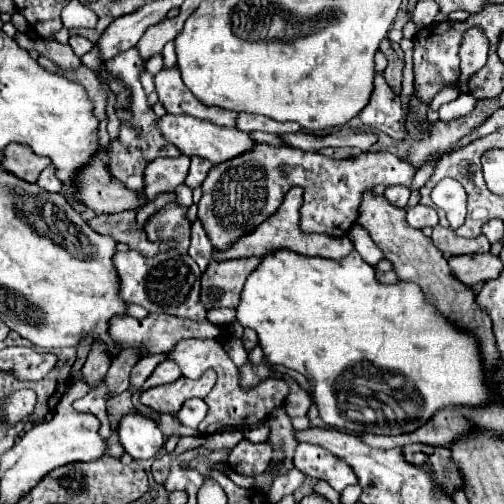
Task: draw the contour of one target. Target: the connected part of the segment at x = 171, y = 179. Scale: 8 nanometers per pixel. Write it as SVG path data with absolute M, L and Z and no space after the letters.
M180 154L178 158L160 158L148 164L146 168L146 196L154 200L160 192L174 192L176 186L180 186L188 174L190 168L190 156Z

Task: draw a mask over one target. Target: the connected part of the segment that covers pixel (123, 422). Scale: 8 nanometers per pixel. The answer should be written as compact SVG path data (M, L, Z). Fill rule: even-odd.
M124 414L120 418L118 440L124 452L128 452L134 460L154 458L164 444L158 424L140 414Z

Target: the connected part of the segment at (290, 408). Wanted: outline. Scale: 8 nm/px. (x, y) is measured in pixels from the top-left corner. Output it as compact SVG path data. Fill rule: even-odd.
M288 378L288 384L290 384L292 394L286 398L286 414L288 414L290 418L294 418L294 416L306 416L310 404L312 404L310 396L308 396L306 390L302 390L294 380Z

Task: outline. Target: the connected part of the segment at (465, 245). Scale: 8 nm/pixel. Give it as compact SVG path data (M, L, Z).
M434 226L432 232L432 242L434 246L444 252L444 254L452 254L452 256L460 256L460 254L480 254L480 252L488 252L490 250L490 242L486 236L478 236L478 238L460 238L454 234L452 228L442 228L442 226Z

